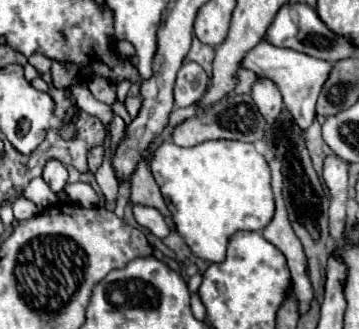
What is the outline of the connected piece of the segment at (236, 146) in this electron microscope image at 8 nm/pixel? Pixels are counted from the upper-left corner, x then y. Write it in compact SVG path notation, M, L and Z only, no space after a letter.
M165 140L155 150L151 172L167 202L175 230L183 236L193 254L207 262L223 262L227 244L235 232L259 232L275 214L269 166L249 142L209 140L181 148Z

